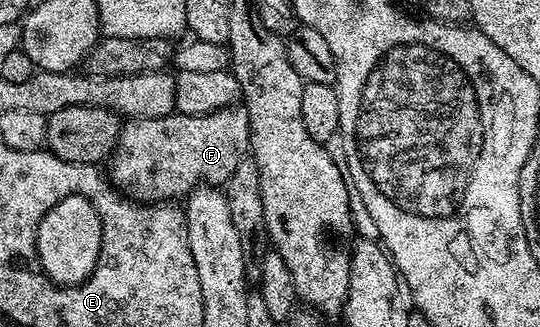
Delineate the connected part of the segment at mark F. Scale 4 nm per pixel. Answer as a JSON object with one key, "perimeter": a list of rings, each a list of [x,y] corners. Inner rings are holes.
{"perimeter":[[[242,107],[219,109],[205,115],[170,113],[157,119],[132,117],[122,122],[115,152],[109,158],[109,180],[125,197],[140,203],[175,203],[201,185],[226,186],[229,175],[249,155],[251,124],[247,110]]]}

